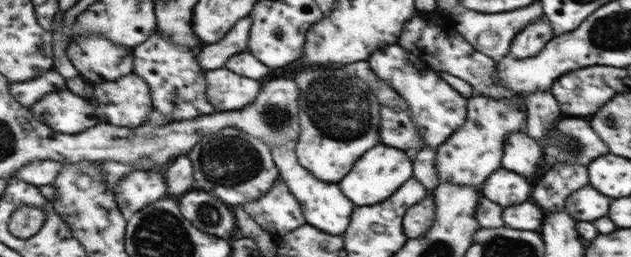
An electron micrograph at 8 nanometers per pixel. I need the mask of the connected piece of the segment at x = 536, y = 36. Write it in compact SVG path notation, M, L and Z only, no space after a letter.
M540 18L524 27L512 40L510 54L516 58L536 56L544 45L554 37L552 25L546 18Z

